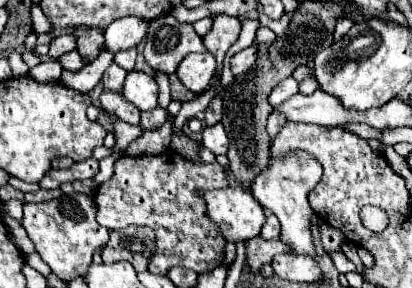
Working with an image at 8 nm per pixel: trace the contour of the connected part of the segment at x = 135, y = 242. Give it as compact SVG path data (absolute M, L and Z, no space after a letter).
M128 226L124 230L110 232L110 240L102 250L102 260L106 264L126 260L132 262L136 272L146 272L154 250L156 250L156 240L150 228Z

